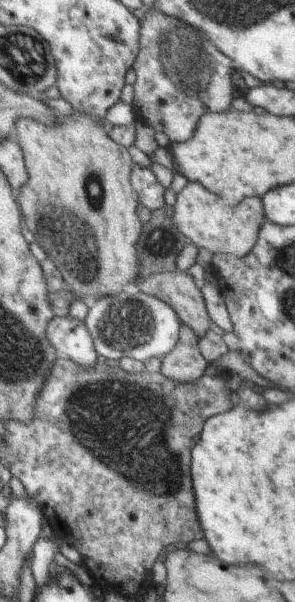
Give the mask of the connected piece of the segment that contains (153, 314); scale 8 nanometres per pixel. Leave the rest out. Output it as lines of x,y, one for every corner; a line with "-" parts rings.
135,288
135,294
121,291
113,295
91,298
88,312
83,321
92,335
98,356
107,360
132,357
145,361
152,357
160,360
177,345
181,322
178,315
154,295
148,295

